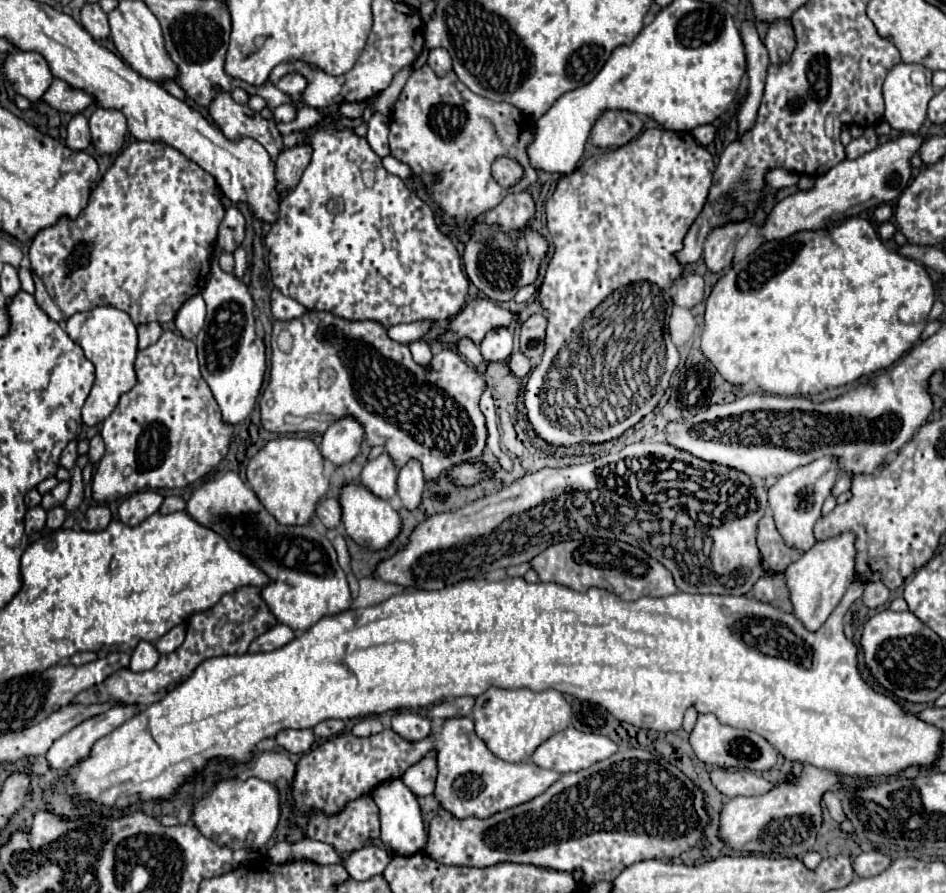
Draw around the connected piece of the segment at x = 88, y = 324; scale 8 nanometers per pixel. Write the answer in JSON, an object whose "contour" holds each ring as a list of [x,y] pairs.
{"contour":[[[106,305],[106,307],[94,307],[92,311],[86,313],[74,313],[72,317],[68,317],[66,333],[72,341],[76,341],[84,349],[86,359],[90,359],[96,367],[94,387],[82,407],[82,421],[88,427],[96,427],[116,409],[120,397],[136,385],[136,371],[134,371],[134,361],[138,353],[136,325],[128,317],[128,313]]]}

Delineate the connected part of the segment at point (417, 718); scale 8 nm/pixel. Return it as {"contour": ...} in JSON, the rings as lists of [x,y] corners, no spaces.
{"contour":[[[398,713],[392,717],[392,731],[408,743],[416,743],[430,735],[430,721],[416,713]]]}

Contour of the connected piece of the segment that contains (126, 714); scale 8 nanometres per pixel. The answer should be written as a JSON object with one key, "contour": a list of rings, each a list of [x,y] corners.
{"contour":[[[120,705],[112,707],[102,715],[96,715],[88,721],[82,721],[72,731],[64,733],[60,739],[52,743],[52,747],[46,753],[46,759],[50,767],[68,771],[72,769],[80,759],[88,757],[90,747],[104,735],[112,733],[116,727],[120,727],[124,721],[128,721],[132,715],[136,715],[138,709],[134,705]]]}

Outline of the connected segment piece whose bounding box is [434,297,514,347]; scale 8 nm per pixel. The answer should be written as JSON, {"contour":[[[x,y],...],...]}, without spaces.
{"contour":[[[472,299],[462,307],[462,311],[450,319],[450,325],[434,341],[444,345],[458,345],[462,337],[472,339],[476,345],[492,329],[510,327],[514,323],[514,313],[490,299]]]}

